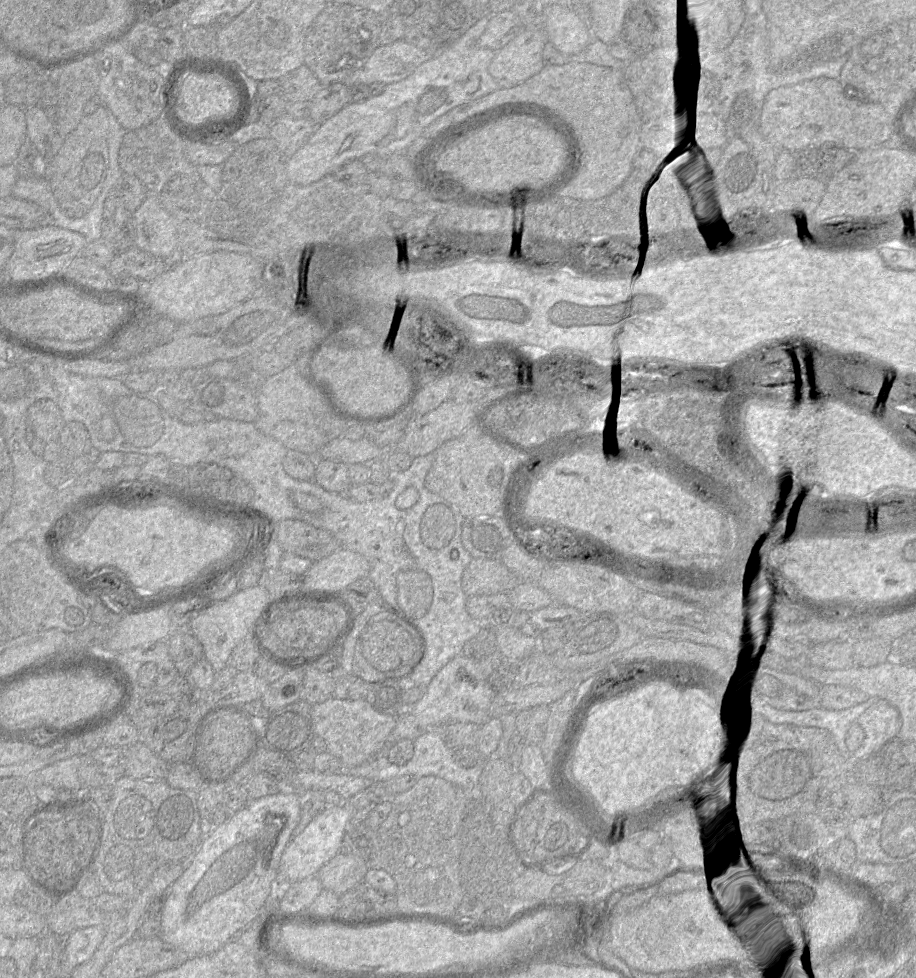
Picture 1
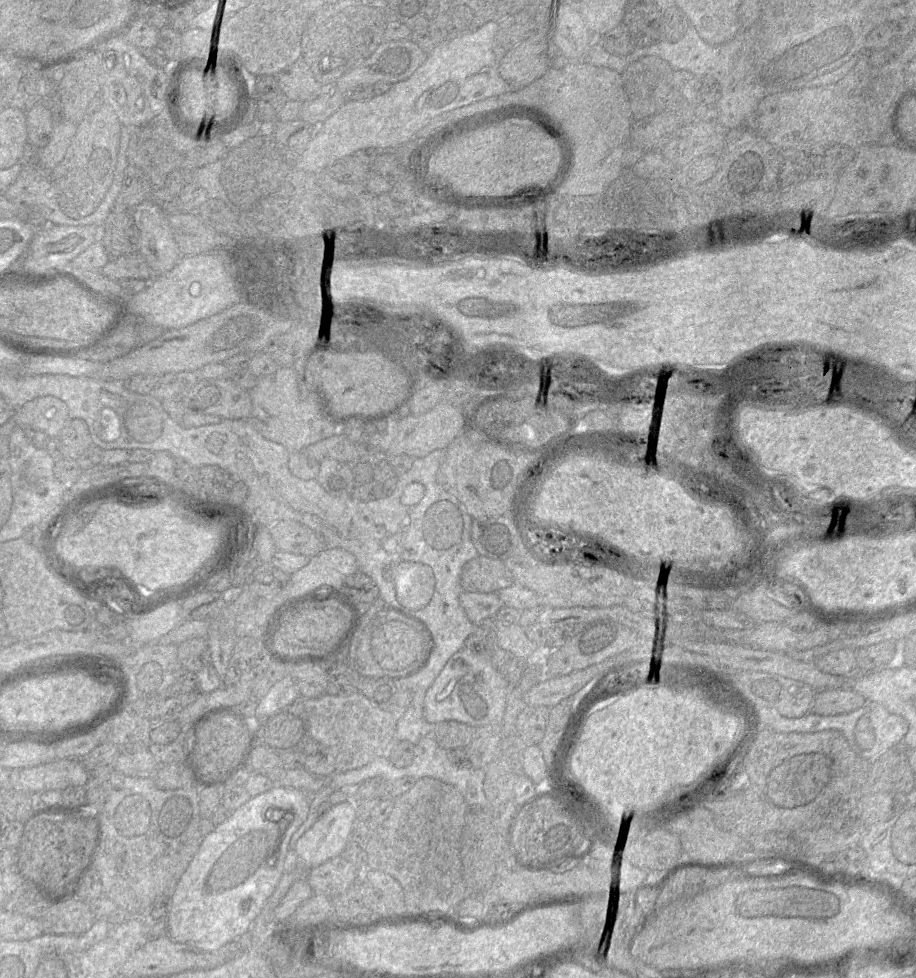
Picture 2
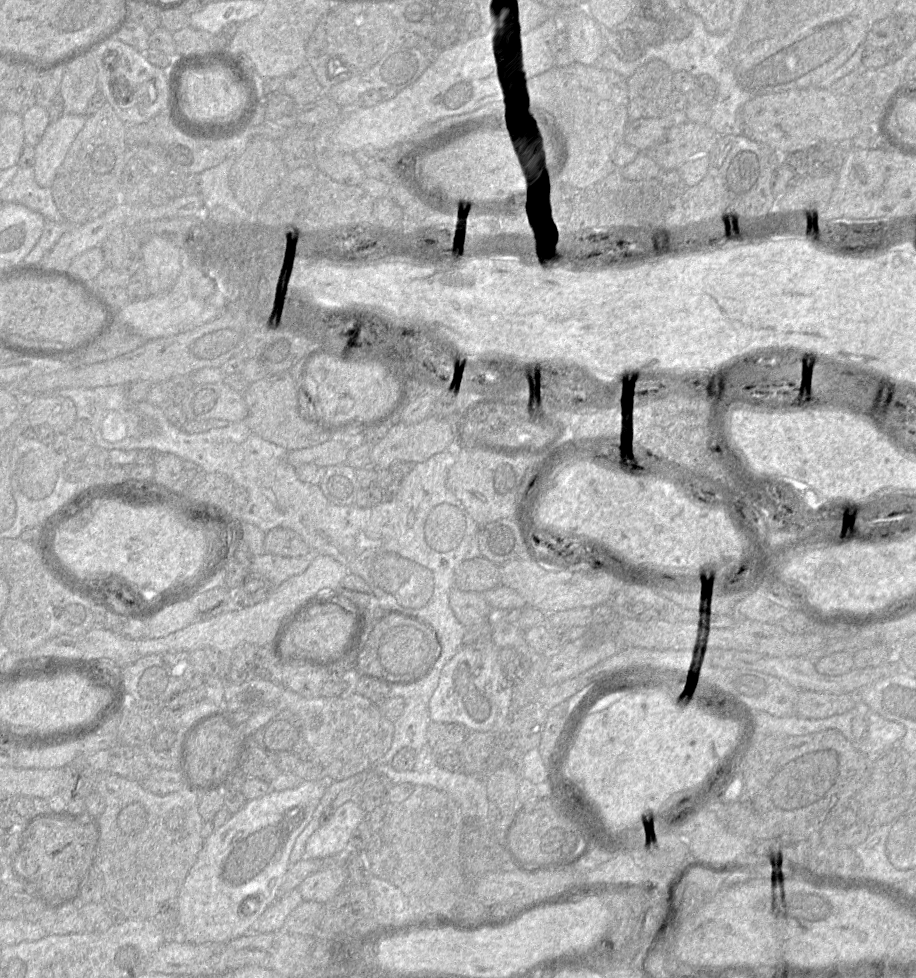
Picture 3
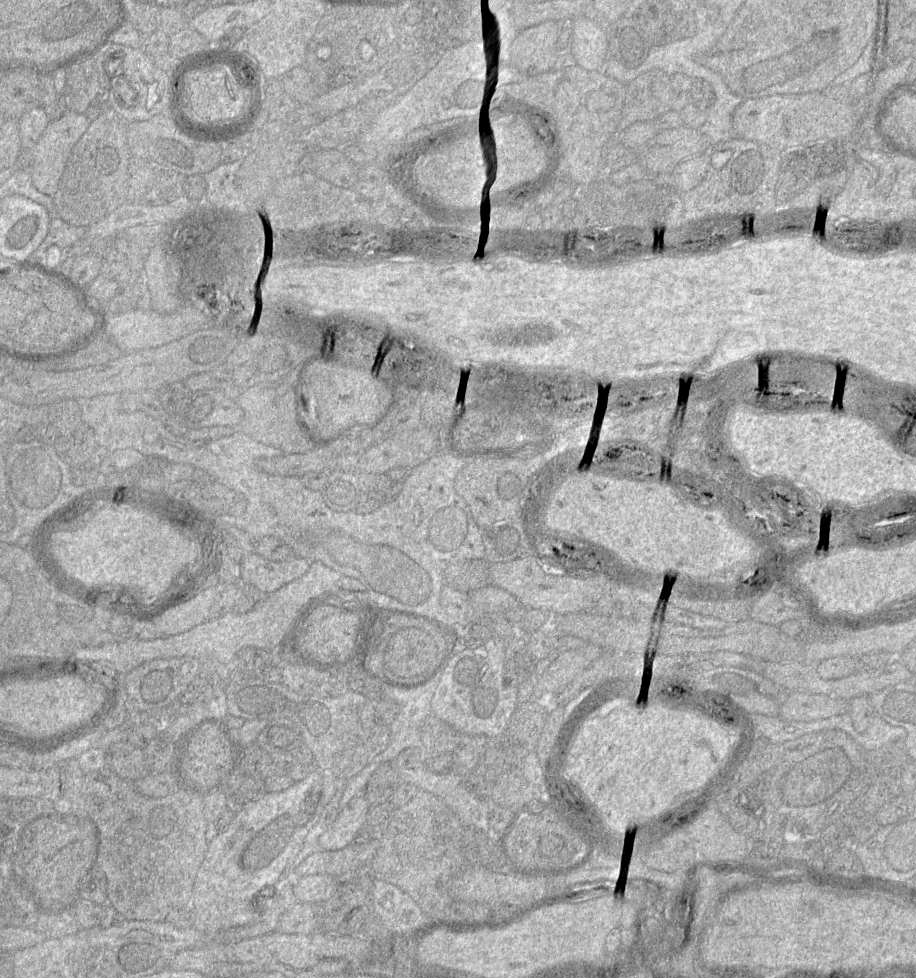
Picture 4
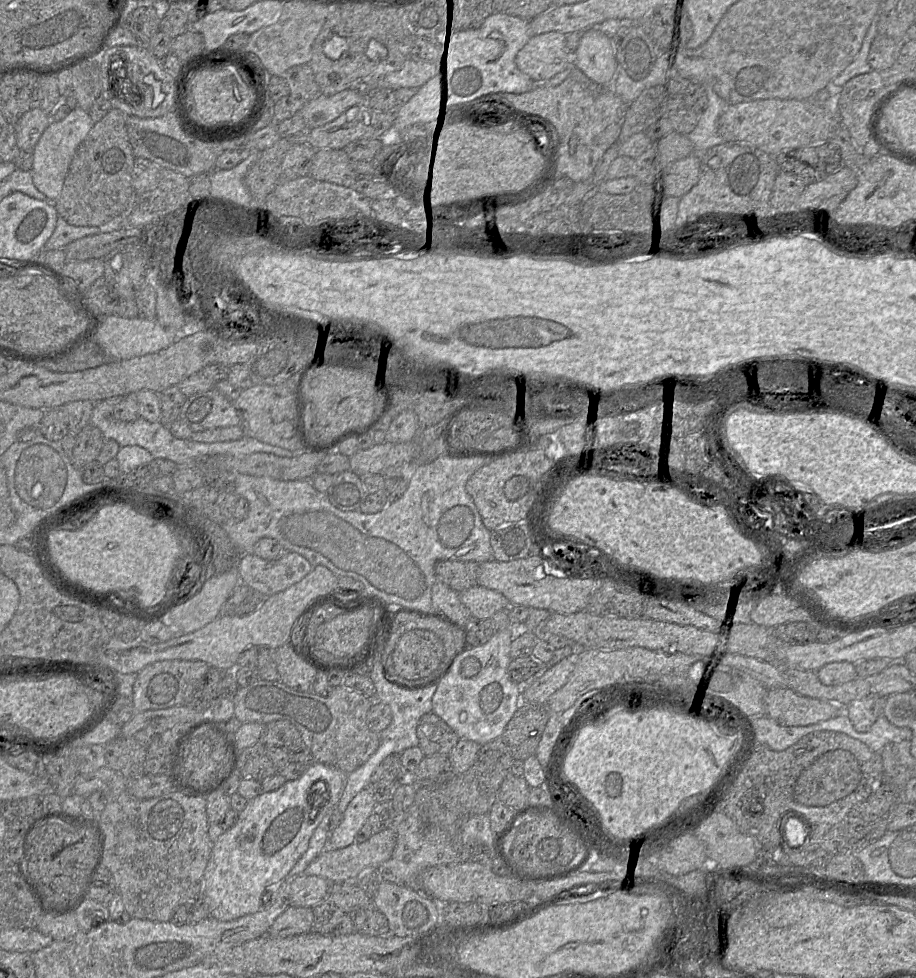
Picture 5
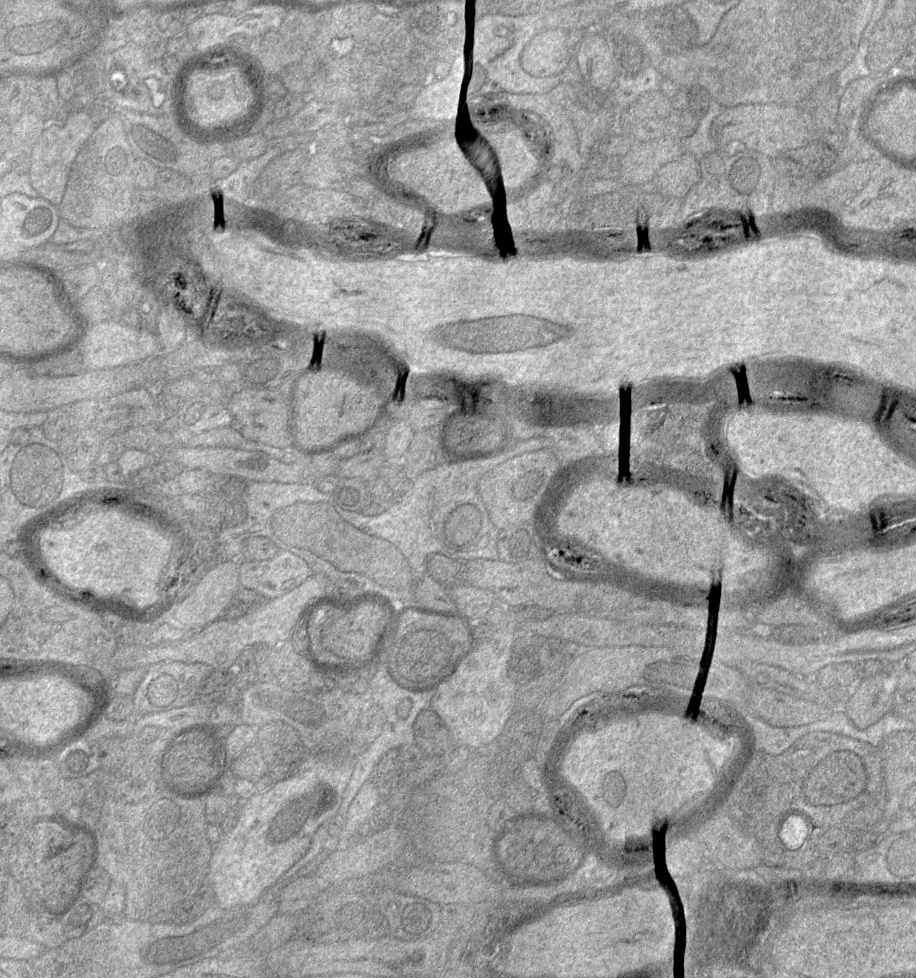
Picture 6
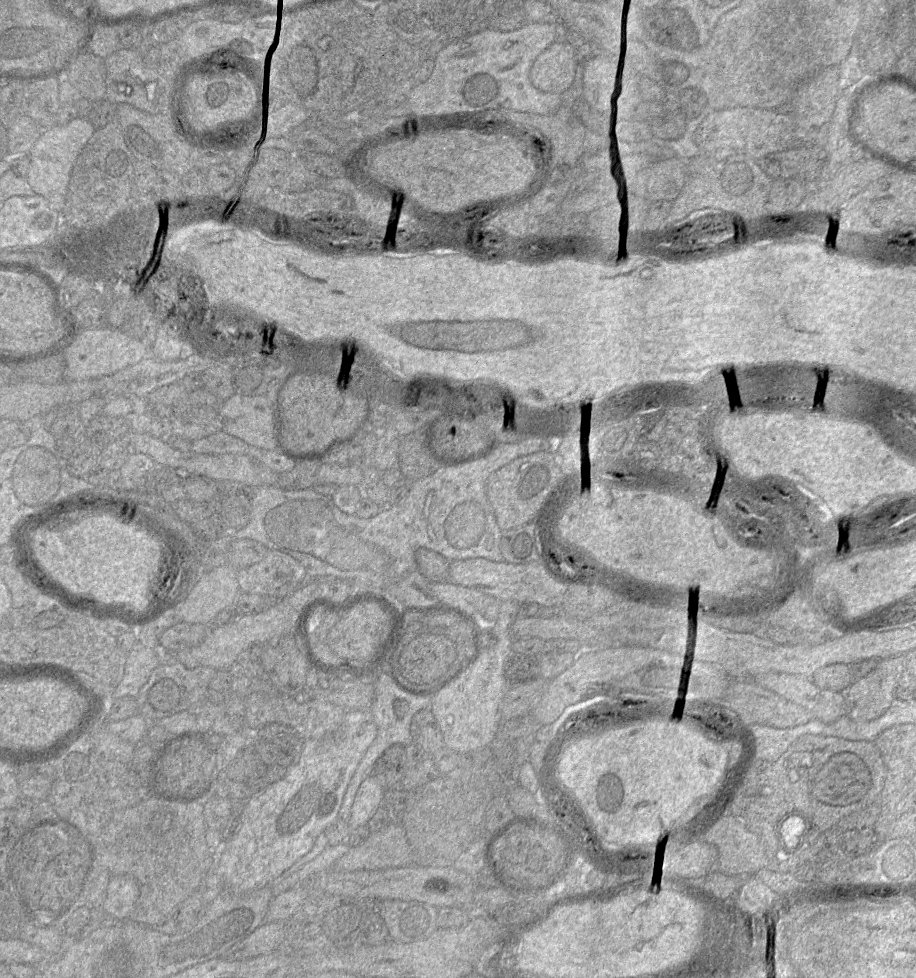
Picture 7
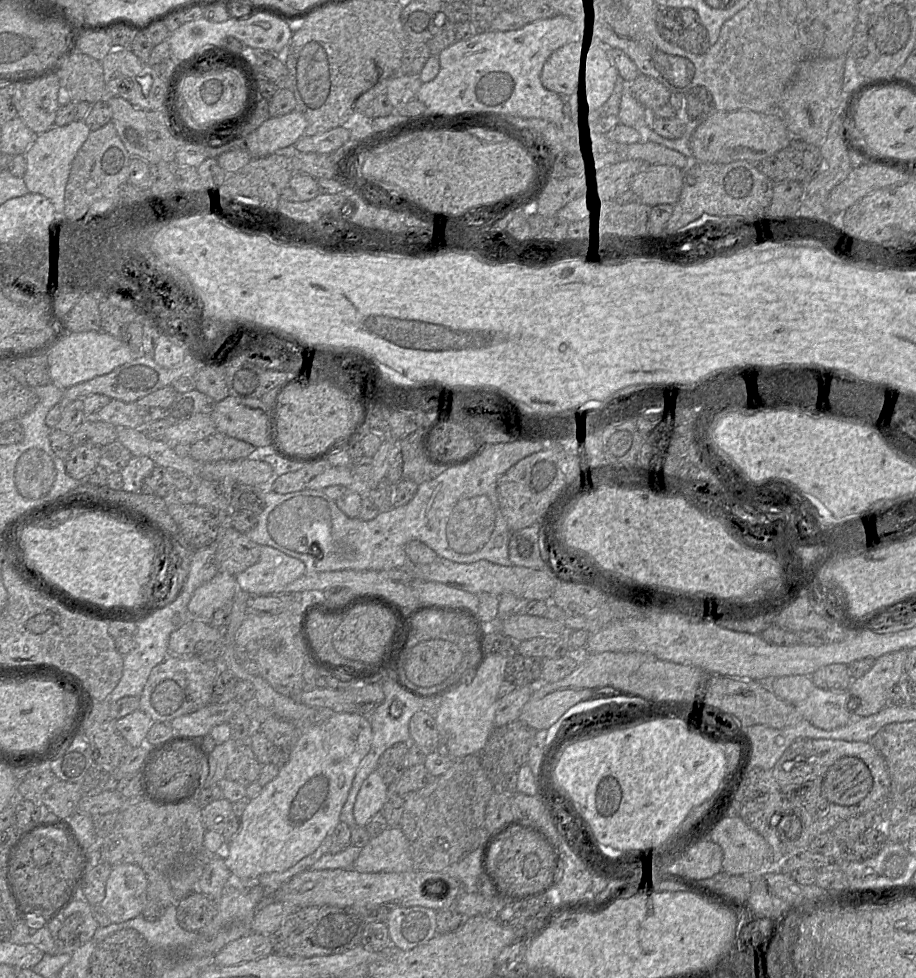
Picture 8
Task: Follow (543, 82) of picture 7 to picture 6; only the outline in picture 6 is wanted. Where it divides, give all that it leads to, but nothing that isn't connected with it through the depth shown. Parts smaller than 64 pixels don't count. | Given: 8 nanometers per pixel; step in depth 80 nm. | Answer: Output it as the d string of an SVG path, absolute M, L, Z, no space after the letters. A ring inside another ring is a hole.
M545 29L536 34L523 48L520 65L528 74L544 78L561 73L568 66L572 55L567 48L568 32L562 29Z

